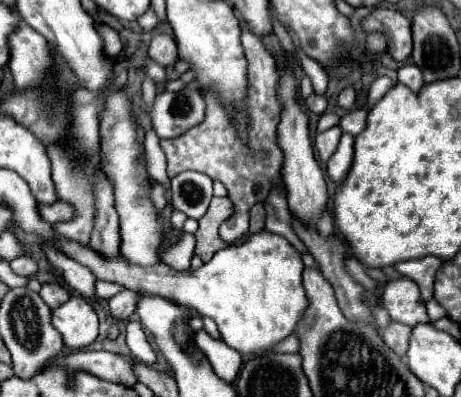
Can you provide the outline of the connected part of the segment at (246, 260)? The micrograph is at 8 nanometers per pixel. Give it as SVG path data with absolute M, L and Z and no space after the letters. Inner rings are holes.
M265 230L249 236L241 246L231 244L219 250L199 270L187 270L185 273L165 264L151 268L131 266L121 256L111 260L101 258L89 246L79 248L79 244L67 244L67 252L71 252L73 260L89 266L97 280L117 282L135 292L145 290L161 294L163 298L197 310L201 316L213 318L223 342L239 354L261 354L273 350L273 346L295 332L309 306L301 284L301 254L283 236Z

